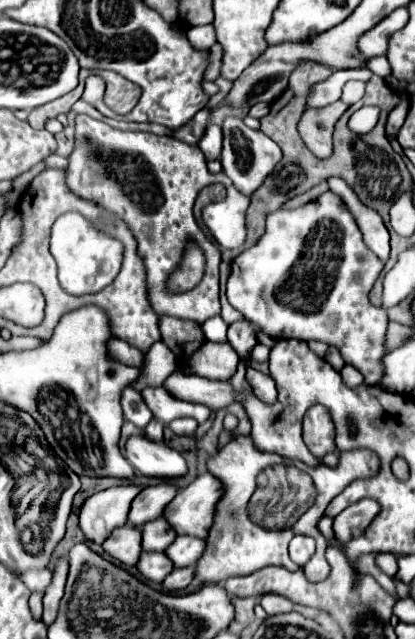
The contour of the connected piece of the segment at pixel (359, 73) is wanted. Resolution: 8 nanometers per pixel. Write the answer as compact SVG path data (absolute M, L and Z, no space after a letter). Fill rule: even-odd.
M365 67L334 72L328 80L324 80L324 82L318 84L318 86L314 86L314 90L312 90L310 96L308 96L308 108L322 108L322 106L328 106L328 104L340 100L342 86L344 86L348 80L355 79L367 82L372 75L373 72Z

